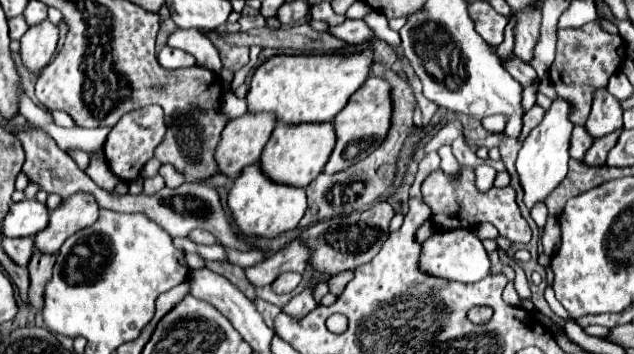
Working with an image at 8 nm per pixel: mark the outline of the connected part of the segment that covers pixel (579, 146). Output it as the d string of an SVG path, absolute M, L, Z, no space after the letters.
M574 127L572 131L572 149L570 149L570 155L574 159L584 159L586 151L592 147L594 143L594 137L590 133L586 133L584 127Z

